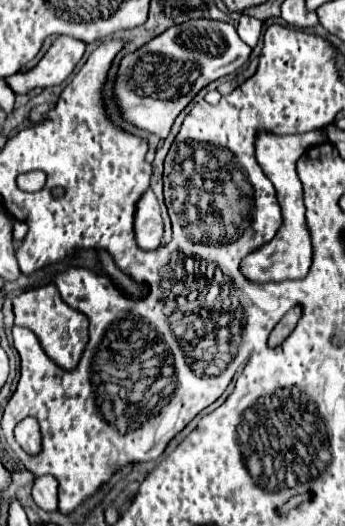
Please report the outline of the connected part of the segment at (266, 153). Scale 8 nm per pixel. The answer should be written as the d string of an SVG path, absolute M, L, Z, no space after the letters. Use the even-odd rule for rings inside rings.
M320 130L306 132L306 134L290 134L290 136L272 136L262 132L258 136L256 144L256 158L258 164L262 166L264 174L270 178L270 182L276 188L278 202L282 206L282 216L284 224L274 236L272 242L266 246L258 248L256 252L248 254L242 260L242 274L248 280L254 282L280 282L280 280L294 280L294 278L304 278L310 270L312 262L312 246L310 246L310 234L306 230L304 222L304 202L302 202L302 184L296 176L296 160L312 146L327 142Z

